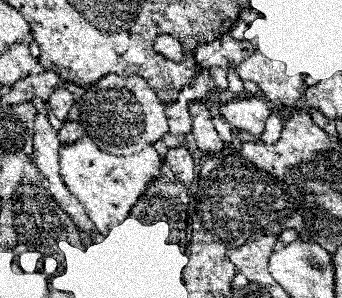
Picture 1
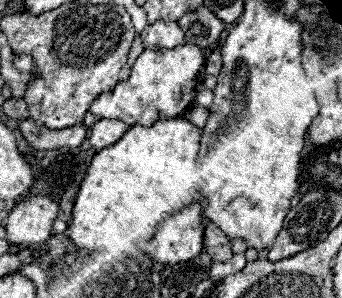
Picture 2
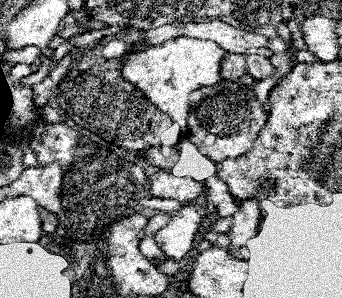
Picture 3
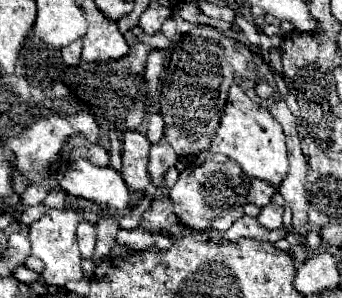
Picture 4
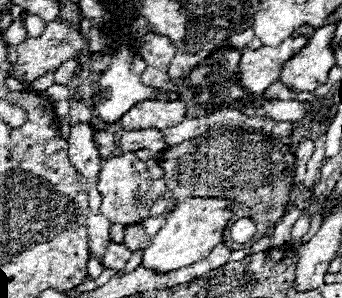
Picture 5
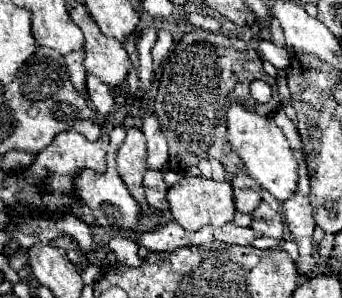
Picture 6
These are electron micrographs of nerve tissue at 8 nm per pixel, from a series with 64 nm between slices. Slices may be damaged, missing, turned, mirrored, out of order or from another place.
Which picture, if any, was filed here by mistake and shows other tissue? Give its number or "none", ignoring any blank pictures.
2

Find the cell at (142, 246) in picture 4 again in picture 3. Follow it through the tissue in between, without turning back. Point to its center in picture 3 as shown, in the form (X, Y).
(244, 232)

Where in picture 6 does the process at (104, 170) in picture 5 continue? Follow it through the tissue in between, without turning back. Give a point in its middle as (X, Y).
(195, 201)

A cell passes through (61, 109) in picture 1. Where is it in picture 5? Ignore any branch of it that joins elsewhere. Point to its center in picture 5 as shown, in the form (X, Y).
(116, 257)

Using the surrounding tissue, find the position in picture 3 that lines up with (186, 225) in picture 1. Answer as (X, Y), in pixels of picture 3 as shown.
(95, 134)

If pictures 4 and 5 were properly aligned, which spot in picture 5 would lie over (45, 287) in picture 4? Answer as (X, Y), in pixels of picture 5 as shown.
(16, 44)

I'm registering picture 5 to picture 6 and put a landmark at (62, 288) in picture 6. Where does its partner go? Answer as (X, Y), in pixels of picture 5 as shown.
(18, 61)

